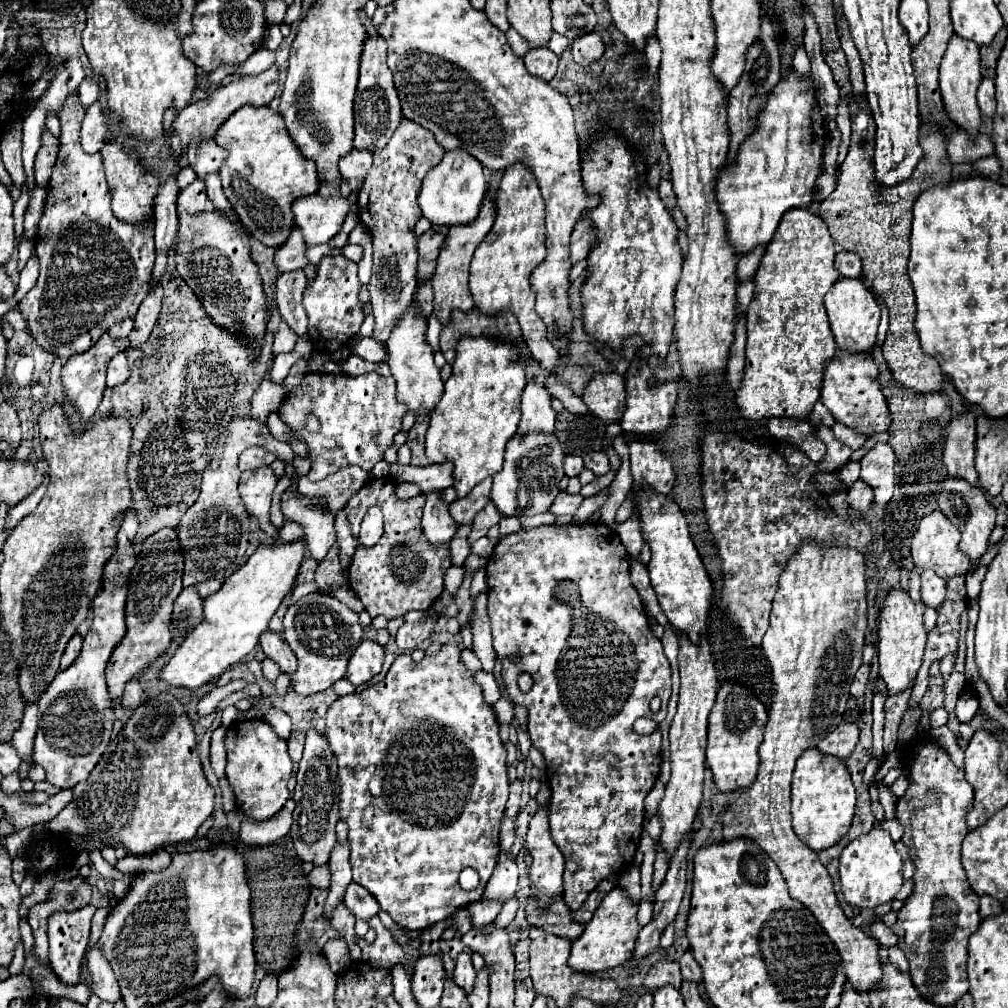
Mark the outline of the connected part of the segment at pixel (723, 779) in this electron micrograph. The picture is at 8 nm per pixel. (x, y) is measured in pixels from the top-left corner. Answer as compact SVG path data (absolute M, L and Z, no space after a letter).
M723 684L717 692L715 706L709 716L709 744L707 744L707 768L713 774L713 782L721 792L747 788L753 784L759 766L759 746L763 742L763 730L767 724L765 706L743 686Z

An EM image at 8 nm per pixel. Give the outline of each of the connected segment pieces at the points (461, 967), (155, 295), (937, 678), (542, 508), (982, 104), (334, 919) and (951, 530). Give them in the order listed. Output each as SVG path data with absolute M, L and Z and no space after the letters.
M461 952L457 956L457 966L455 966L455 984L459 988L463 988L465 992L473 990L473 982L475 982L475 970L473 970L473 964L471 964L471 954L469 952Z
M157 286L153 292L149 292L147 298L141 302L141 306L135 314L135 328L129 334L133 348L137 348L139 344L143 344L149 338L149 334L157 322L157 316L161 312L161 302L163 302L163 288L161 286Z
M935 662L929 672L929 692L925 692L919 708L921 710L935 710L941 706L943 706L943 676L939 672L939 662Z
M517 432L505 450L503 470L493 476L493 490L491 500L495 502L497 510L505 516L535 516L547 512L553 500L559 494L559 482L565 476L563 460L567 452L561 448L561 442L555 434L545 432Z
M983 78L979 90L977 90L977 100L979 100L979 108L983 114L987 114L989 118L995 114L995 82L989 78Z
M343 900L337 904L337 908L333 910L331 914L331 926L349 942L353 944L355 942L355 930L353 930L353 924L355 924L355 916L349 912L349 908L343 904Z
M941 510L927 514L919 522L919 530L915 532L913 542L911 542L911 556L913 556L915 566L917 568L931 568L933 572L937 572L945 580L959 576L959 574L965 574L971 568L971 560L967 554L963 554L957 548L959 540L961 540L961 532L941 514Z

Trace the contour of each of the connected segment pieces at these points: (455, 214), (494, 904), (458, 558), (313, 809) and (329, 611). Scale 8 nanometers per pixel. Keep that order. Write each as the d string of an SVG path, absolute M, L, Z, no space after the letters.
M453 150L443 156L443 160L429 170L429 174L423 178L423 186L419 192L419 208L423 210L423 216L431 224L469 224L477 218L483 196L487 190L483 166L465 150Z
M477 900L467 908L473 914L475 928L481 928L485 924L491 924L497 918L497 914L501 912L501 900Z
M459 526L453 540L451 540L451 560L457 566L463 566L465 558L471 554L471 544L467 542L467 536L471 532L471 526Z
M311 722L307 728L305 738L305 750L303 758L299 762L297 770L297 786L293 792L295 810L293 810L293 826L291 826L291 838L295 844L295 850L301 860L311 862L315 866L323 866L329 860L329 852L333 844L337 842L335 836L335 824L339 822L339 778L337 778L337 758L325 738L315 724Z
M315 592L315 594L309 594L301 600L297 600L285 614L285 620L283 620L283 626L285 626L285 632L283 632L283 638L285 642L289 644L289 648L293 650L293 654L297 656L297 672L293 676L293 690L301 696L311 696L311 694L317 694L317 692L323 692L327 688L331 688L337 680L345 678L345 672L347 672L347 664L349 664L349 658L353 656L355 648L361 644L361 636L363 636L363 626L359 624L359 614L349 610L345 604L341 604L337 598L331 598L327 594L321 594L321 592Z

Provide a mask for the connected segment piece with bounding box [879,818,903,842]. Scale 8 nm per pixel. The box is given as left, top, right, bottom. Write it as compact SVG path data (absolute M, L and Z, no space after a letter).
M893 818L893 820L883 820L879 826L881 826L883 830L887 830L895 842L901 840L901 836L903 836L903 826L901 826L895 818Z

